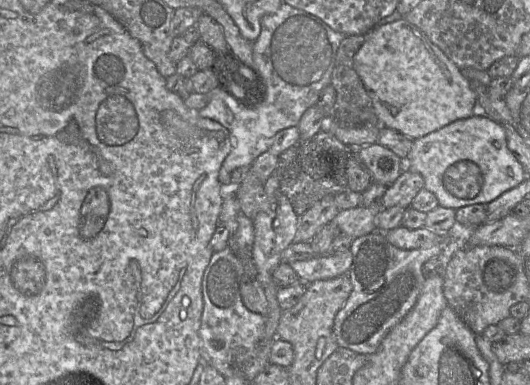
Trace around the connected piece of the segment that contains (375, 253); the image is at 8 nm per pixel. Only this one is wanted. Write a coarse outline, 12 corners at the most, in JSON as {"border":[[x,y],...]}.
{"border":[[355,238],[340,347],[369,355],[414,307],[447,242],[403,250]]}

